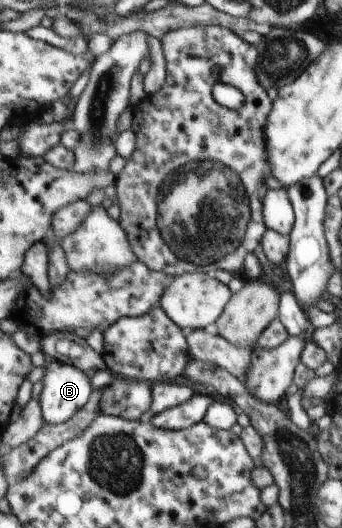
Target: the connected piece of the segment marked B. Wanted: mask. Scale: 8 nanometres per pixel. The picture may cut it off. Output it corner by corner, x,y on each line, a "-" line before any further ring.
54,357
44,369
45,389
40,397
44,419
51,425
70,422
91,401
92,379
81,368

